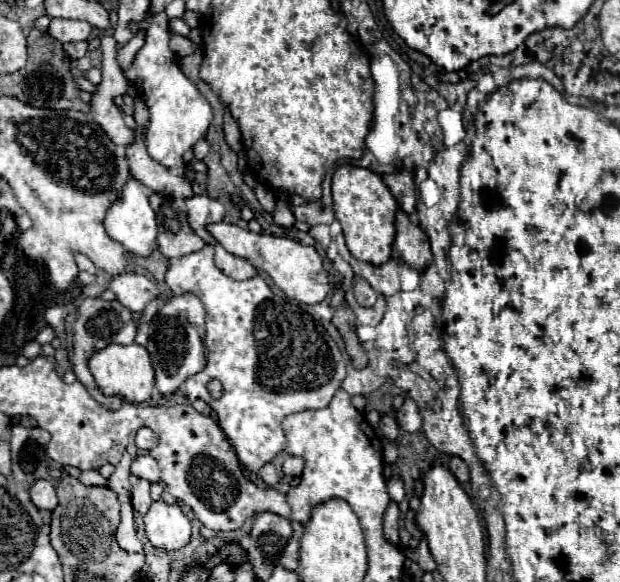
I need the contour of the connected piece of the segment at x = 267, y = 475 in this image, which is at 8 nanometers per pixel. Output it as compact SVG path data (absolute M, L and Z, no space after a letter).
M267 463L267 465L263 465L261 469L259 469L259 477L269 485L269 487L273 487L275 483L279 483L279 471L275 469L275 465L273 463Z

